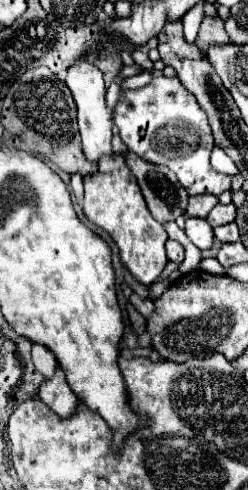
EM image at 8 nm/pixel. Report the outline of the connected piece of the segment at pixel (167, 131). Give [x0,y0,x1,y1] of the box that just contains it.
[115,76,231,196]

